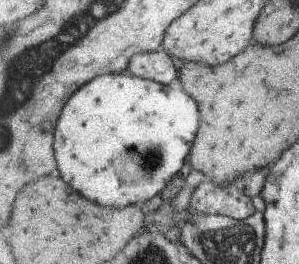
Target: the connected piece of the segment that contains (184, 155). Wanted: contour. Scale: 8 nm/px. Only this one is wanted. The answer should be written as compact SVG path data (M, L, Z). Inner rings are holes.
M108 74L108 76L100 76L94 78L92 82L88 82L86 86L82 86L82 90L78 90L78 94L74 94L74 98L70 98L70 102L64 106L62 118L58 120L56 126L56 158L58 158L58 168L62 170L62 178L66 178L66 182L70 182L70 186L74 186L74 190L78 190L82 196L94 200L94 202L102 202L102 204L114 204L118 208L130 206L134 204L143 204L147 200L152 200L154 196L160 194L166 184L182 170L184 162L188 160L190 148L194 144L196 132L200 128L200 110L198 104L194 102L194 98L190 94L186 94L182 88L172 88L172 85L166 86L152 80L142 80L136 78L132 74Z

